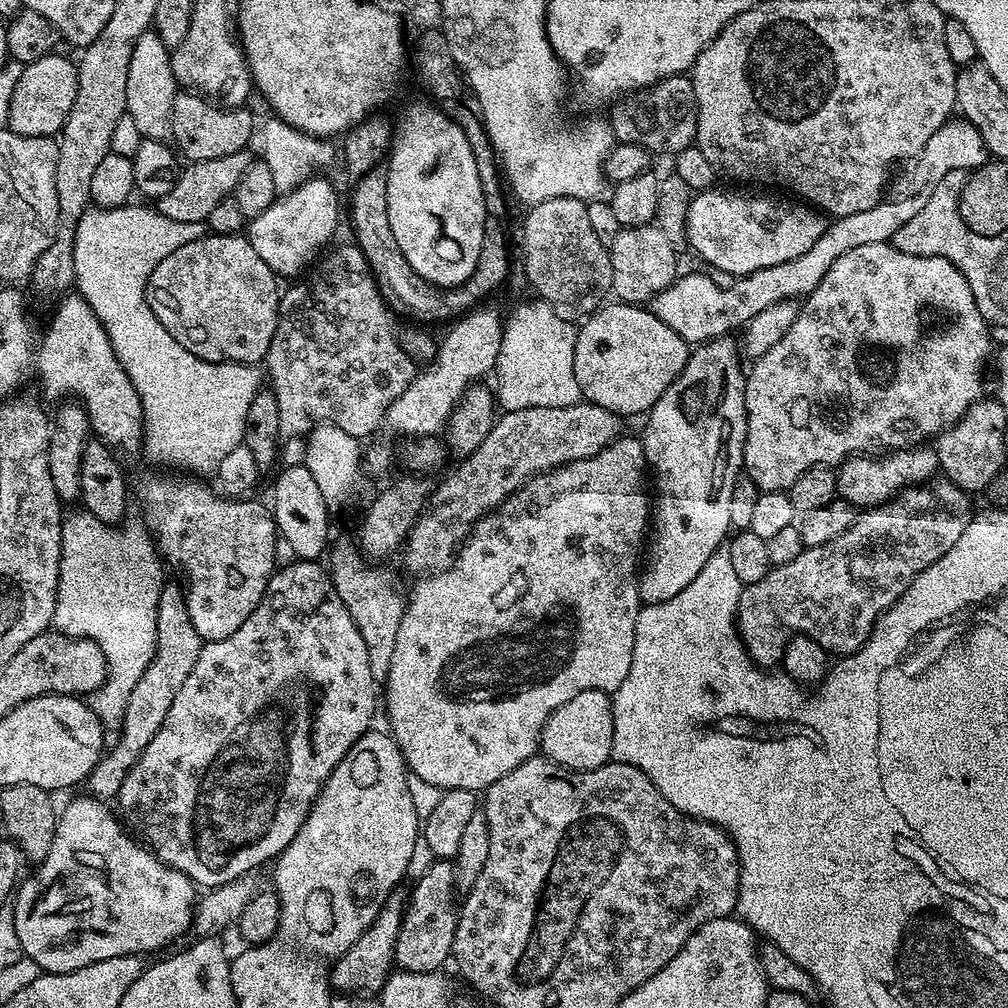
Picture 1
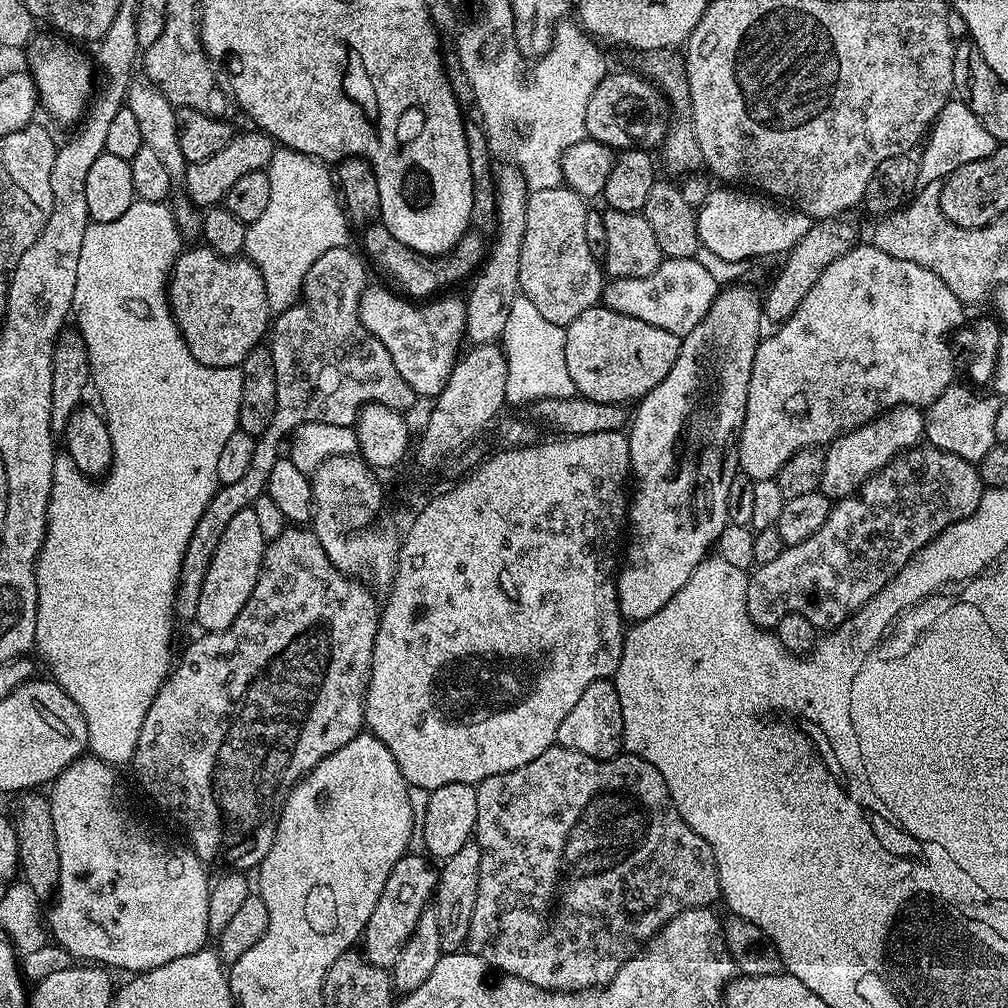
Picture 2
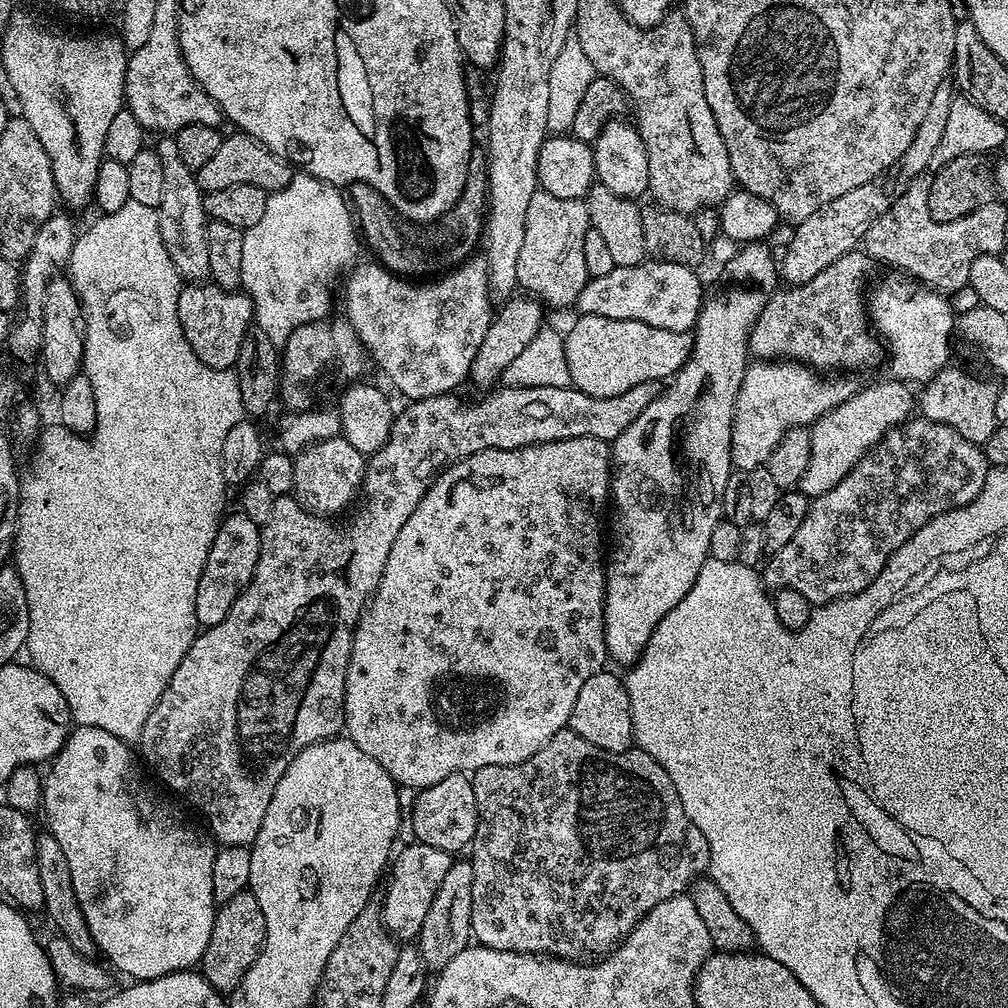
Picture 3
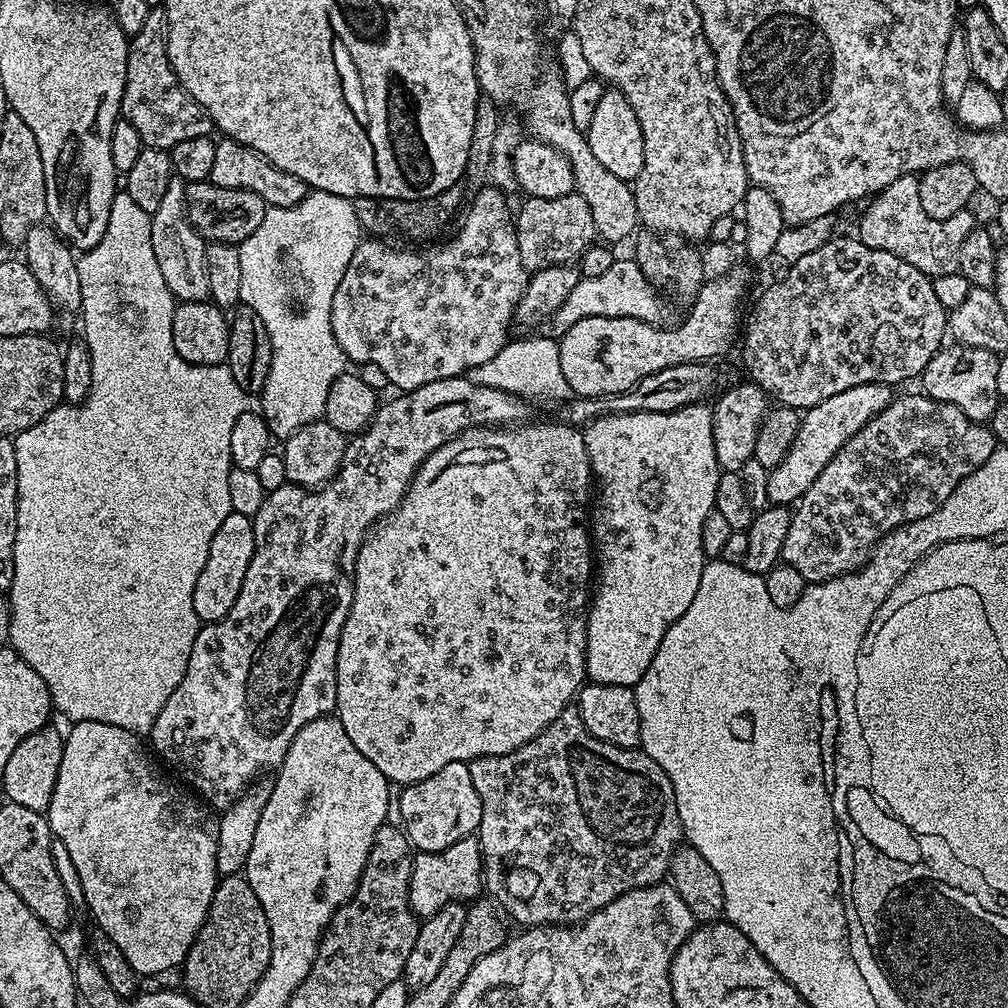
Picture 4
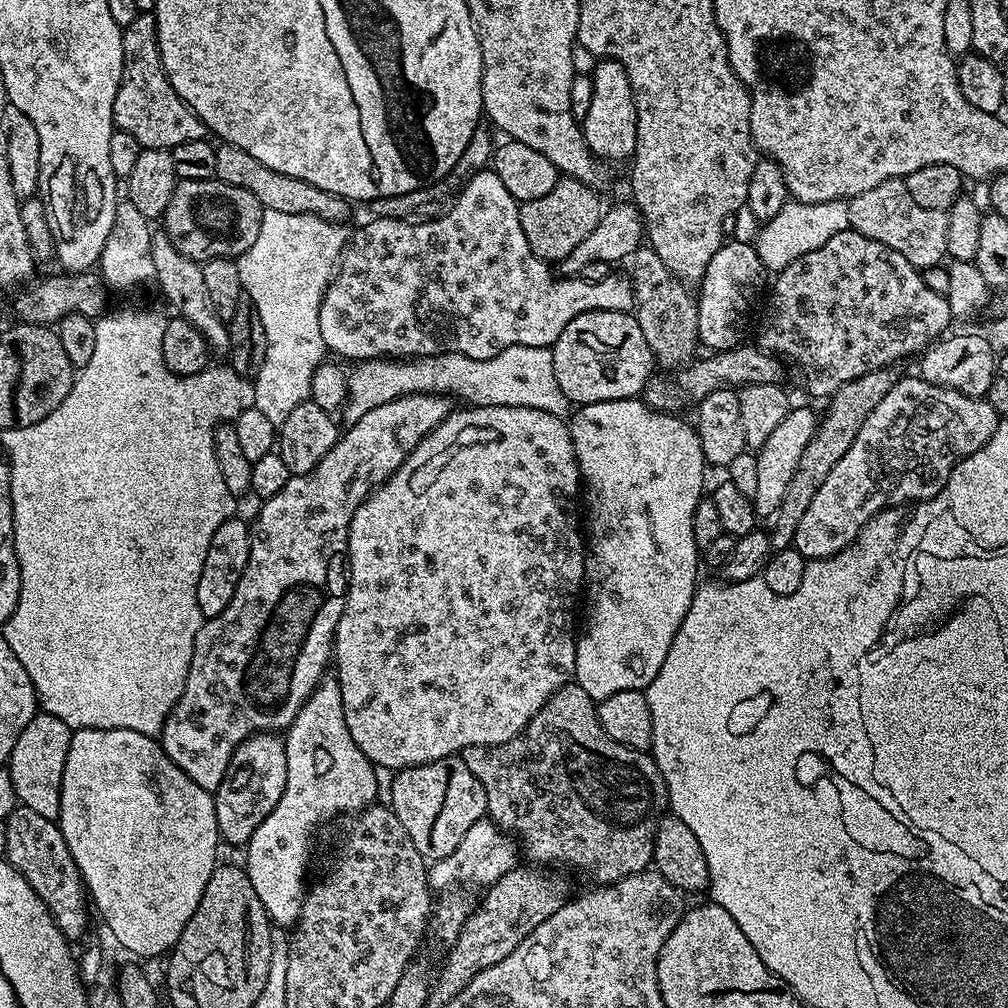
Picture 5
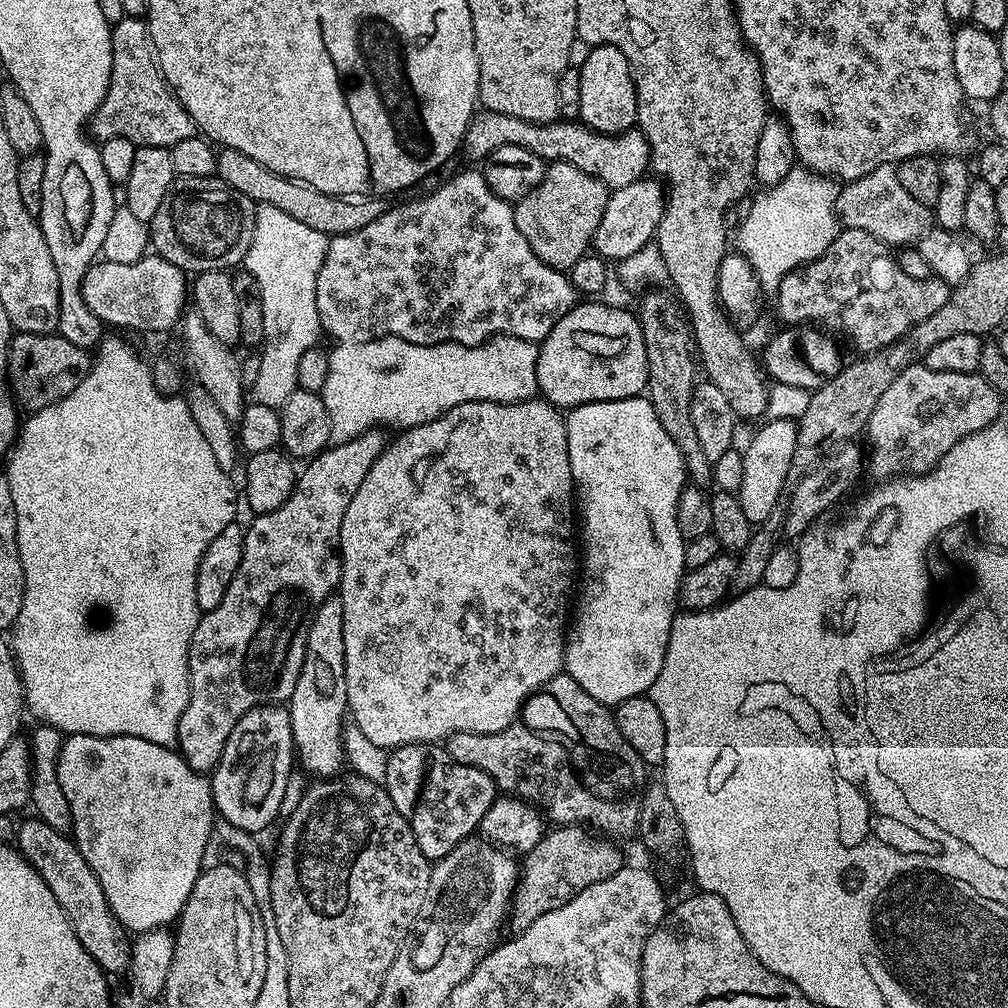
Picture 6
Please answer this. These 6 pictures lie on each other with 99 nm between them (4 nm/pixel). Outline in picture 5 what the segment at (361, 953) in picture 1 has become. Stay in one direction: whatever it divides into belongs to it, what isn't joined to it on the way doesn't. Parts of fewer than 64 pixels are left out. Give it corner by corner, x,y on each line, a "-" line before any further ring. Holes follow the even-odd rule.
491,818
474,822
470,830
466,830
462,842
458,842
458,850
454,854
446,854
446,858
431,861
428,869
428,887
433,893
448,892
461,884
464,888
480,888
487,890
491,884
498,882
502,874
517,867
518,844
509,833
503,832

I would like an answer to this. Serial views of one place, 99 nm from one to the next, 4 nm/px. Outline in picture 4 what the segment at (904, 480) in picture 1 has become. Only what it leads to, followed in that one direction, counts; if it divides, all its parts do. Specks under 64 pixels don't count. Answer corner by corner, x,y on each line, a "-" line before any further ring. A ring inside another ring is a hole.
870,382
862,386
850,386
850,390
842,390
842,394
834,394
834,398
826,398
826,402
807,409
801,415
798,434
794,438
786,458
782,458
782,462
778,462
778,466
769,471
769,505
783,504
792,506
799,502
806,494
806,490
810,490
810,486
814,486
814,478
818,478
818,474
822,474
822,470
826,470
826,464
838,454
838,450
842,450
842,446
846,446
846,442
850,442
850,438
854,438
854,434
858,434
858,430
862,430
862,426
866,426
866,422
870,422
882,410
886,410
886,406
893,399
893,385

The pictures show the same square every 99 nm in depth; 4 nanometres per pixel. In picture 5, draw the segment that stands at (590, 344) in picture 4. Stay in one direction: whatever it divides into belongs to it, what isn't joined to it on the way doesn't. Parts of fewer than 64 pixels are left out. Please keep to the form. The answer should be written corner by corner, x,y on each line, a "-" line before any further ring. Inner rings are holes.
732,238
720,245
718,254
710,258
708,269
698,288
700,305
700,344
712,352
725,352
745,343
744,323
752,308
752,299
764,284
766,269
756,252
755,243
-
602,310
578,314
568,323
566,330
558,334
558,342
554,342
551,349
554,378
558,378
558,386
572,406
631,401
643,393
648,379
654,375
654,357
646,344
646,337
642,335
642,326
638,326
635,315
627,312

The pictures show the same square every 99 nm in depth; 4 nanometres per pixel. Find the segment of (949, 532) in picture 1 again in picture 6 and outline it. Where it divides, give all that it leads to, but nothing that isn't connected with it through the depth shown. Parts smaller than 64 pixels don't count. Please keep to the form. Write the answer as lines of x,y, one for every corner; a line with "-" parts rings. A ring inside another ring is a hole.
924,363
912,364
894,382
890,382
886,394
878,398
878,406
874,406
874,414
870,414
866,437
866,468
872,471
877,481
883,482
889,478
901,476
923,476
932,471
937,462
958,442
962,442
970,434
990,426
994,418
1002,413
1001,393
990,386
976,372
966,374
950,374
940,370
930,370

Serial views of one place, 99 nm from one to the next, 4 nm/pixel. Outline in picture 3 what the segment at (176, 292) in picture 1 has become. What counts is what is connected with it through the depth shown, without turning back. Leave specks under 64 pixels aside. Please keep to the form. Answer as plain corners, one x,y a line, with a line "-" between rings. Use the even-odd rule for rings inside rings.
192,282
181,287
178,294
178,322
182,322
182,334
186,334
190,350
206,366
231,369
242,347
242,338
246,338
254,324
252,300
240,290
227,292
211,282

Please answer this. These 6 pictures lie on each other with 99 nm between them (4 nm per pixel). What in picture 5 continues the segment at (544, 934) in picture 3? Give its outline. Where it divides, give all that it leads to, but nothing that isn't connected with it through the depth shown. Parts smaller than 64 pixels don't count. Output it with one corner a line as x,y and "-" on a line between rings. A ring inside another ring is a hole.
575,682
563,684
544,704
540,713
517,736
510,738
510,742
502,742
494,746
470,746
464,749
462,759
470,770
470,774
474,774
486,790
487,815
503,832
515,837
518,841
519,851
523,855
525,852
532,859
529,861
533,865
564,866
560,864
569,864
570,867
577,868
580,872
588,872
589,878
593,880
591,882
593,885
603,886
645,871
652,864
656,826
660,822
660,817
665,815
669,803
668,791
664,785
665,780
662,778
655,760
648,752
639,752
630,746
622,746
622,742
614,742
614,738
610,738
610,734
606,734
606,730
598,718
596,705
597,701
592,700
590,694
586,694
586,690
582,690
580,684

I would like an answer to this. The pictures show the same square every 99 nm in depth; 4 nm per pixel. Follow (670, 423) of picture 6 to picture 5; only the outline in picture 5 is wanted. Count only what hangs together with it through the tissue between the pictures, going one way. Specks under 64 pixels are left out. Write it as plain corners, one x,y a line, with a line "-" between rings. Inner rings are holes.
641,246
631,257
632,293
636,299
634,315
638,326
642,326
642,335
650,346
655,363
664,370
679,370
697,355
700,344
700,305
697,297
690,293
689,285
675,276
658,258
650,246

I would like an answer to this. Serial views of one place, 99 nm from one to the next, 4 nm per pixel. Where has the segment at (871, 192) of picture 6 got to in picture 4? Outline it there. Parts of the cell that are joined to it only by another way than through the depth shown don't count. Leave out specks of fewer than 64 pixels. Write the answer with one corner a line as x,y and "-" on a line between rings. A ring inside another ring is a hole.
915,175
903,176
877,192
860,220
858,239
874,250
886,250
886,254
894,254
902,258
902,262
918,266
922,274
935,278
959,269
962,242
966,242
977,224
968,210
945,220
930,218
926,210
922,210
922,198
918,198
919,185

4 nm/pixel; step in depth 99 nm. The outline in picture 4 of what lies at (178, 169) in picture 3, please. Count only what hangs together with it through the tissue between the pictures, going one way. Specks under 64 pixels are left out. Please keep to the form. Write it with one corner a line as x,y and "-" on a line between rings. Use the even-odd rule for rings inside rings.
173,178
166,186
166,194
158,205
158,210
150,213
150,246
154,246
154,258
158,258
158,270
166,278
166,286
180,302
198,302
210,297
210,278
206,275
206,254
208,249
204,237
196,233
188,220
188,189
185,181

